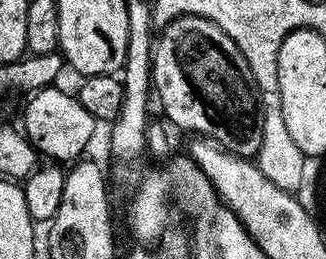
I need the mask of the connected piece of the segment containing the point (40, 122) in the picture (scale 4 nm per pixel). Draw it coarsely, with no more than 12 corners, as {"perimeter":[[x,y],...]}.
{"perimeter":[[38,89],[22,132],[56,163],[85,156],[98,122],[71,92]]}

